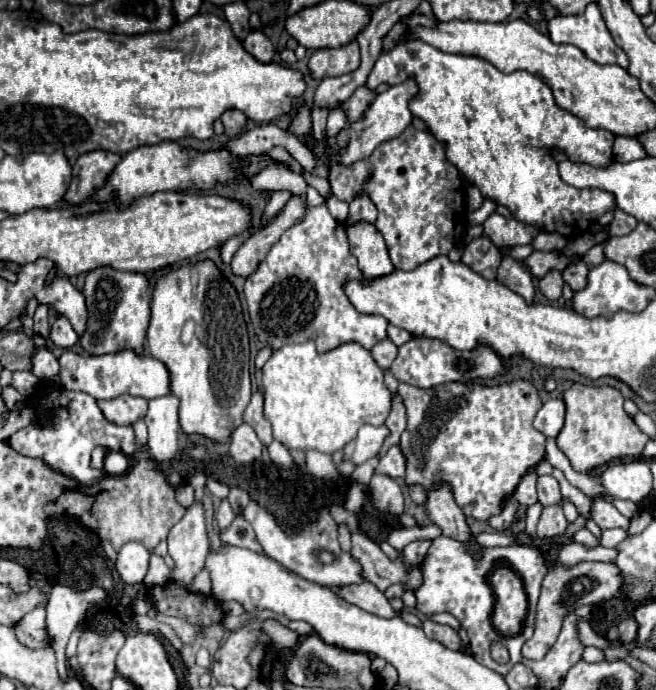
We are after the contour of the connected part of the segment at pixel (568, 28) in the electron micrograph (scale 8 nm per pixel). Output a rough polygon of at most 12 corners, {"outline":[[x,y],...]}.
{"outline":[[595,2],[547,20],[549,38],[597,64],[629,66]]}

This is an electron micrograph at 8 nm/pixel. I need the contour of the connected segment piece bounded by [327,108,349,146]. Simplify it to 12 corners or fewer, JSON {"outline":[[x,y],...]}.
{"outline":[[333,108],[327,118],[327,138],[331,146],[333,136],[345,128],[347,114],[343,108]]}

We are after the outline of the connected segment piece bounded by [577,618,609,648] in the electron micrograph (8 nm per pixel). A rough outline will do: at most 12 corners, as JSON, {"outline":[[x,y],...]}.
{"outline":[[579,618],[577,636],[583,646],[605,648],[609,644],[595,634],[589,620]]}

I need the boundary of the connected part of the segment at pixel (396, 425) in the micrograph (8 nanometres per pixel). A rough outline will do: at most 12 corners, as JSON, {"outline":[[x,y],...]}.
{"outline":[[393,394],[393,406],[385,424],[391,430],[379,456],[399,442],[407,426],[407,414],[399,394]]}

